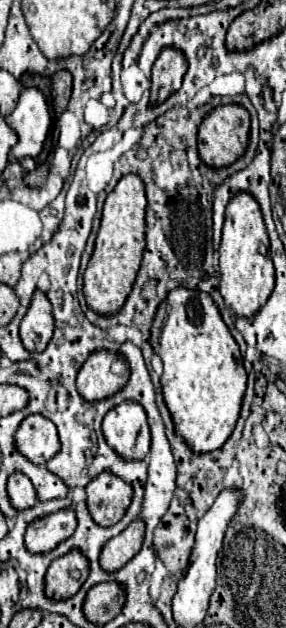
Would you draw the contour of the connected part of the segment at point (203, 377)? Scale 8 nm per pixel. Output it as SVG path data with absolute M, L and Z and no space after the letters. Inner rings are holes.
M186 287L172 289L156 309L150 343L154 353L164 361L160 381L176 433L182 435L196 453L222 447L240 417L246 371L240 347L222 321L214 299L204 291L192 291Z

